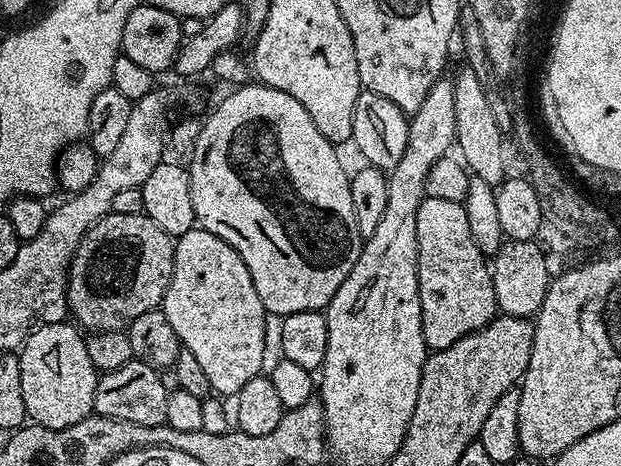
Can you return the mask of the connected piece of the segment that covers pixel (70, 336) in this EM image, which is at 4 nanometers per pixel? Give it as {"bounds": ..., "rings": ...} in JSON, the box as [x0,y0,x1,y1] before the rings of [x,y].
{"bounds":[18,321,98,430],"rings":[[[67,321],[37,325],[18,350],[24,413],[35,425],[51,430],[70,428],[93,413],[98,371],[86,356],[85,335],[75,325],[68,325]]]}

